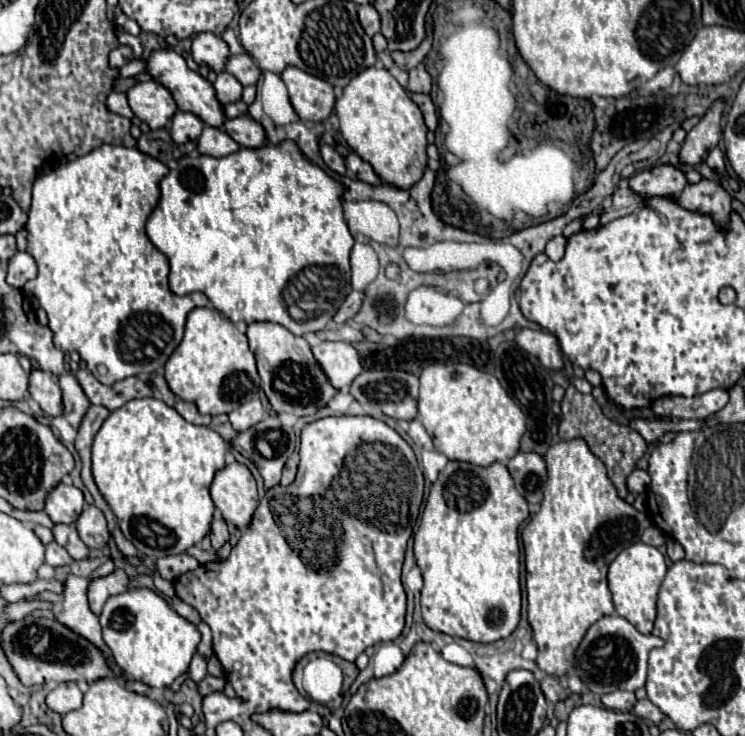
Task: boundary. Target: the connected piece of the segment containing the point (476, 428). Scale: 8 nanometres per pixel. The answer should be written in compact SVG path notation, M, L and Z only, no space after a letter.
M432 363L420 373L420 397L418 419L424 423L428 435L434 441L434 449L446 455L450 461L466 461L472 465L488 467L496 461L506 463L520 449L520 439L526 431L526 419L520 407L510 399L500 381L494 375L476 369L476 366L458 363Z

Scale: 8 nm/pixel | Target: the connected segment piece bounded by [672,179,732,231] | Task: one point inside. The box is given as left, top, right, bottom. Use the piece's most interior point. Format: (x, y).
(707, 198)

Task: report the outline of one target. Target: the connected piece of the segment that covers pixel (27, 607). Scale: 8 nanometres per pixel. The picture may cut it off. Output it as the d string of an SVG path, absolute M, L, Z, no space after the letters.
M18 601L18 603L8 603L6 605L6 619L8 621L16 621L16 619L22 619L26 615L30 615L34 609L38 607L44 607L44 609L50 609L48 603L40 603L40 601Z

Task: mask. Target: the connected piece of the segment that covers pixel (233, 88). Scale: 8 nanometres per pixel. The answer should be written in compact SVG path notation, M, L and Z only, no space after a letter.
M222 71L218 73L216 81L214 81L214 89L216 89L216 97L222 105L230 105L230 103L236 103L242 99L242 85L228 73L228 71Z

